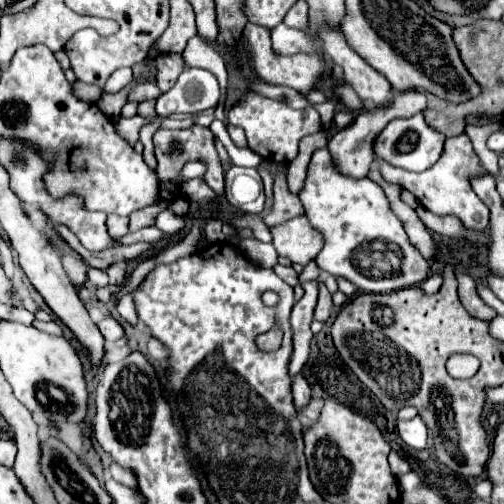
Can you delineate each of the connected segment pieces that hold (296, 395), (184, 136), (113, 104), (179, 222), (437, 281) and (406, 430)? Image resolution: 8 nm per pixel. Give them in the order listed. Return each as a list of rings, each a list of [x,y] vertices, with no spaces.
[[[299,372],[295,378],[293,378],[293,402],[297,406],[297,410],[301,410],[311,398],[311,388],[305,380],[305,376]]]
[[[193,124],[191,128],[185,128],[185,130],[159,128],[153,136],[153,146],[155,146],[155,156],[157,156],[157,176],[161,180],[177,180],[177,174],[185,162],[195,160],[195,158],[203,158],[207,162],[207,174],[203,176],[203,180],[215,190],[215,194],[223,194],[223,166],[217,156],[213,134],[209,128],[203,128],[197,124]]]
[[[125,88],[121,92],[115,92],[115,94],[107,94],[105,90],[101,92],[101,98],[97,100],[99,108],[103,114],[107,114],[111,120],[117,120],[119,118],[119,112],[123,108],[123,104],[127,102],[127,92]]]
[[[163,210],[163,212],[159,212],[155,216],[155,224],[153,226],[159,228],[161,232],[165,232],[165,234],[179,234],[185,228],[185,218],[177,216],[177,214],[169,212],[169,210]]]
[[[431,274],[431,276],[427,276],[427,280],[423,284],[419,284],[419,288],[421,288],[423,294],[429,294],[429,292],[435,294],[441,288],[441,284],[443,284],[443,276],[441,274]]]
[[[419,416],[407,422],[399,422],[397,428],[399,428],[399,436],[403,438],[403,442],[409,444],[411,448],[423,450],[427,446],[427,428]]]

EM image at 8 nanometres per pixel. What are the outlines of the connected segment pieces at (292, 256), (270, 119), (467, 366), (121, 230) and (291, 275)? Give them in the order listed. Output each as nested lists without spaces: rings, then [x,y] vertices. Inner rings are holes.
[[[305,216],[293,218],[285,224],[273,226],[273,246],[279,256],[287,256],[293,262],[309,264],[319,254],[319,248],[323,246],[323,238],[319,232],[315,232]]]
[[[247,92],[239,102],[235,102],[227,114],[227,120],[231,126],[239,126],[245,130],[249,148],[259,154],[263,160],[289,164],[297,156],[297,144],[303,136],[319,132],[321,130],[321,116],[319,112],[309,106],[305,110],[293,110],[283,102],[265,98],[257,92]]]
[[[454,354],[446,363],[448,373],[454,378],[455,370],[455,375],[460,379],[468,379],[474,376],[479,366],[480,361],[469,354]]]
[[[107,216],[107,232],[111,232],[115,238],[121,238],[123,234],[127,234],[127,218],[121,216]]]
[[[277,264],[277,266],[273,266],[273,272],[275,272],[283,282],[287,282],[289,286],[297,286],[297,284],[299,284],[299,274],[297,274],[291,266],[281,266],[281,264]]]

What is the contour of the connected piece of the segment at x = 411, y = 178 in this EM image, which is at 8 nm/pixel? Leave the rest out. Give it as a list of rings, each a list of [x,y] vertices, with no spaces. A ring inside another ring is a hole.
[[[461,134],[457,138],[447,138],[441,158],[431,168],[427,168],[423,174],[415,174],[415,172],[395,168],[383,160],[379,160],[379,164],[381,164],[381,174],[385,180],[399,184],[401,188],[413,192],[415,198],[429,212],[439,214],[439,216],[453,214],[453,216],[461,218],[461,222],[467,228],[475,228],[475,230],[483,230],[489,226],[489,208],[477,198],[477,194],[471,188],[471,176],[479,176],[479,172],[487,172],[487,170],[483,168],[479,156],[475,154],[467,134]]]

